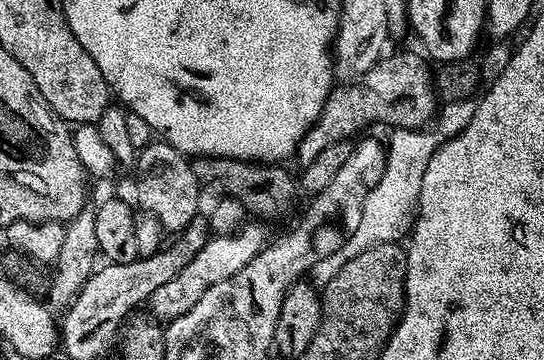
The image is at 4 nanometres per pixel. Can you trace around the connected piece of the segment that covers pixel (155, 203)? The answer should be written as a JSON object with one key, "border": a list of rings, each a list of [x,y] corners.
{"border":[[[152,141],[138,152],[133,164],[135,170],[135,199],[146,214],[157,217],[164,232],[180,233],[189,225],[195,215],[200,214],[199,194],[201,188],[191,168],[191,159],[183,155],[173,145],[162,141]]]}

